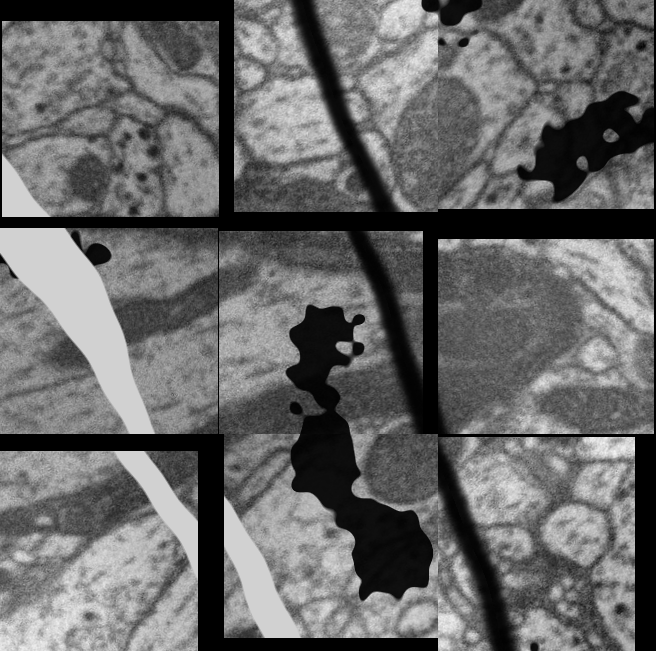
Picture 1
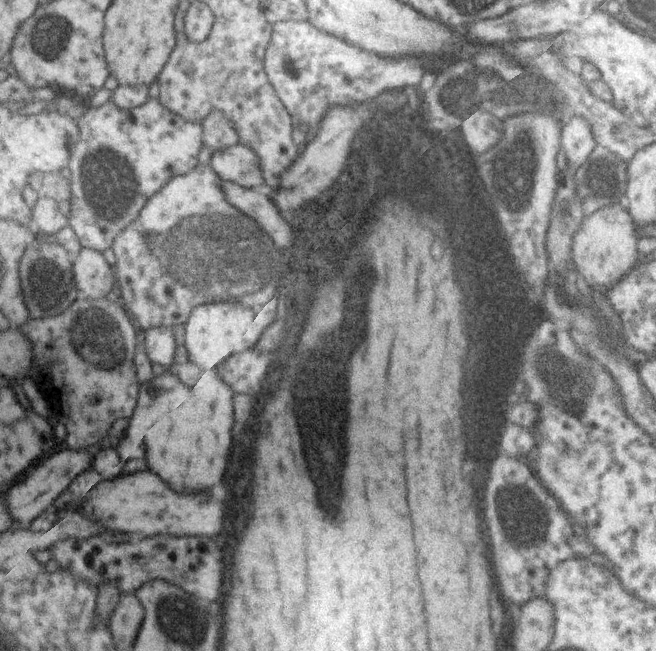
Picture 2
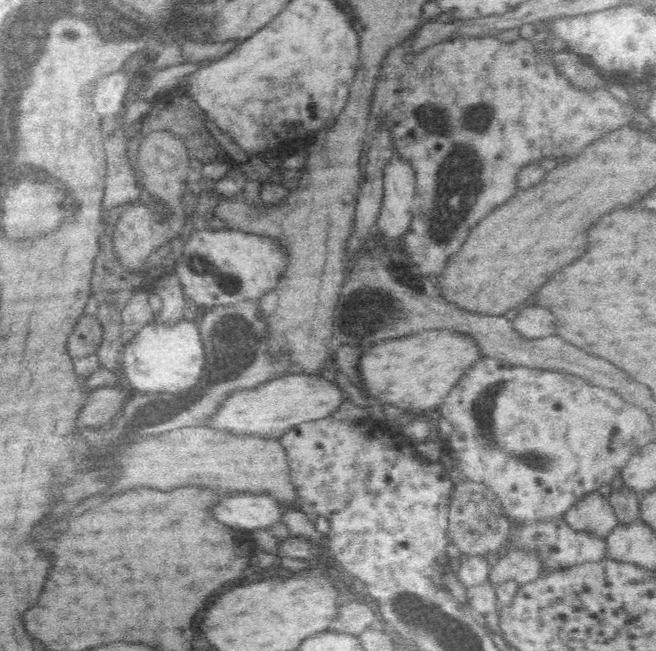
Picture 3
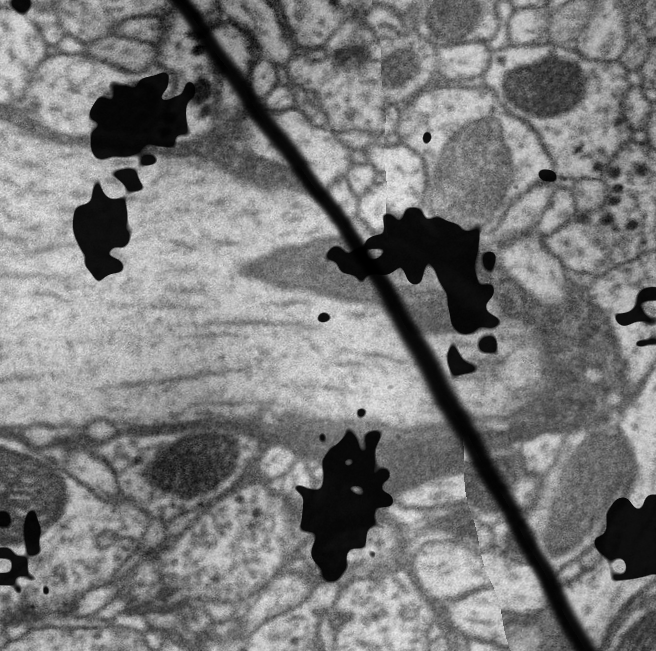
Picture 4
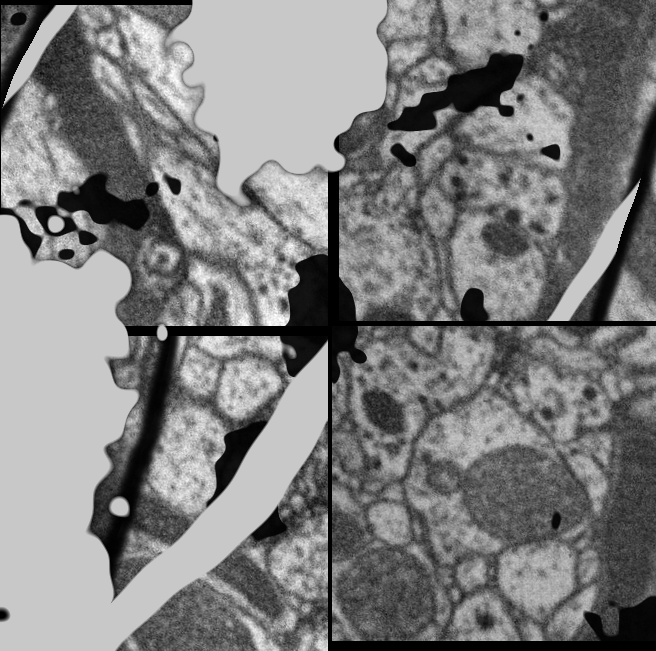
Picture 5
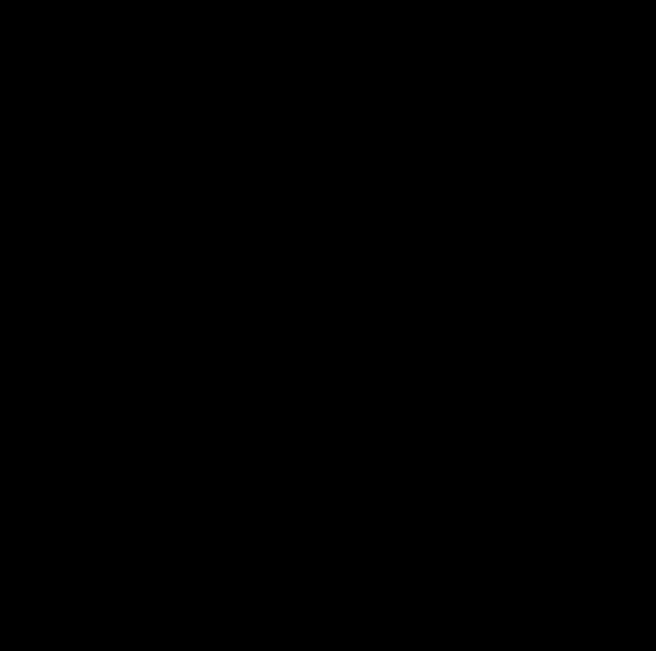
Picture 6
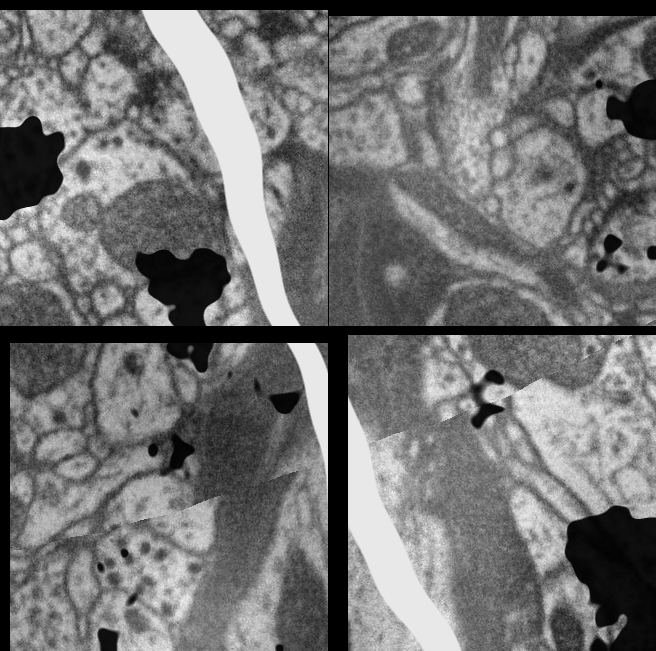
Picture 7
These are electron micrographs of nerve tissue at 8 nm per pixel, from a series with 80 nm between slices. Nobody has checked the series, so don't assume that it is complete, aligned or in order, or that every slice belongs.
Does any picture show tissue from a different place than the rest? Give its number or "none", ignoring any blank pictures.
3

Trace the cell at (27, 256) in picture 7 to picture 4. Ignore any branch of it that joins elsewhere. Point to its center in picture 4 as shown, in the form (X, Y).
(466, 62)

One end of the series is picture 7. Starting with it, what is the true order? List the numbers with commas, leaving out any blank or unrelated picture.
7, 5, 1, 2, 4

